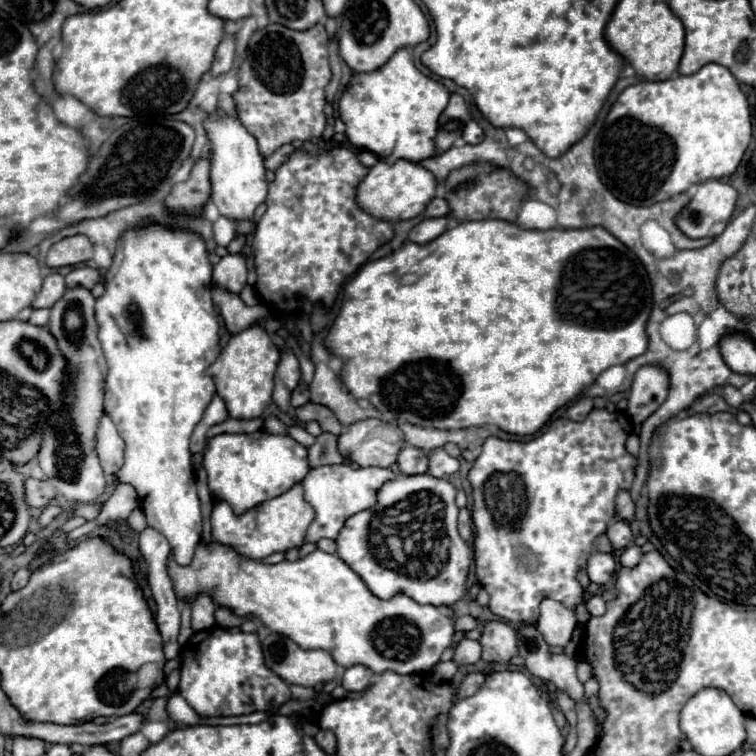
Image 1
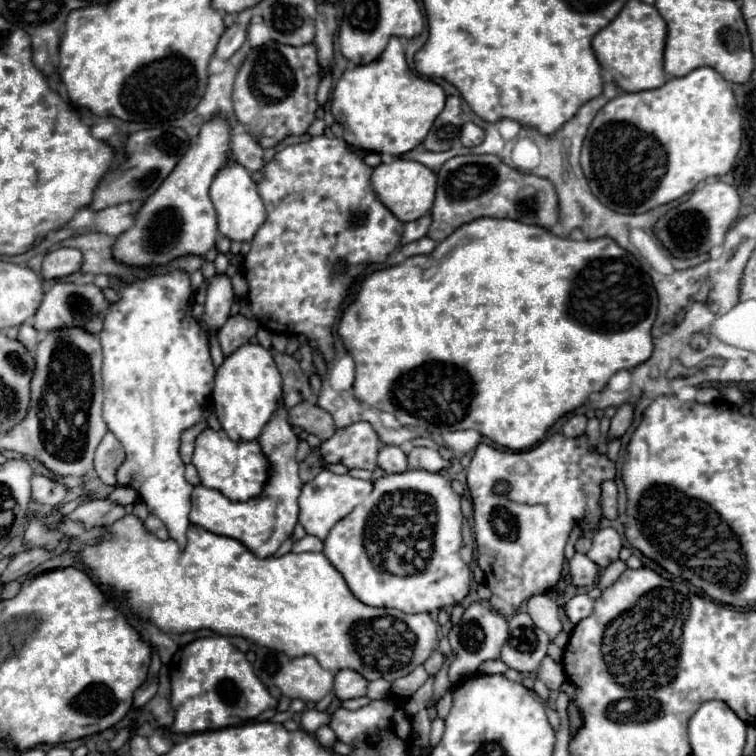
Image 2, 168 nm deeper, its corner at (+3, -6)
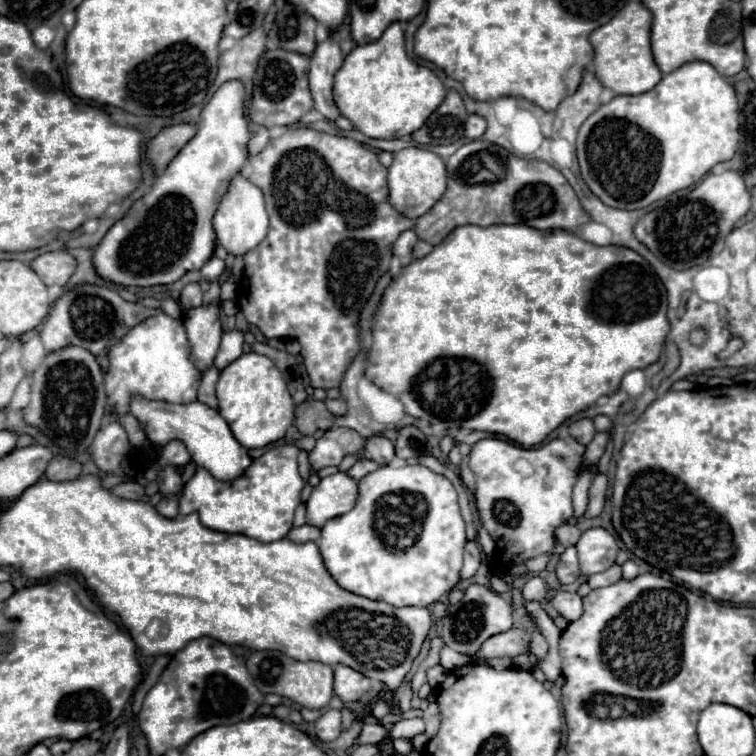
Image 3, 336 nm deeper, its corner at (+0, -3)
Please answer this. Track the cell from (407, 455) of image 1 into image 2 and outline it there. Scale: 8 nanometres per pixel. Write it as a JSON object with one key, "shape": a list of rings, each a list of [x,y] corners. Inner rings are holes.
{"shape":[[[387,445],[379,451],[379,459],[377,459],[379,467],[385,473],[405,473],[409,469],[407,465],[407,455],[401,447],[395,445]]]}

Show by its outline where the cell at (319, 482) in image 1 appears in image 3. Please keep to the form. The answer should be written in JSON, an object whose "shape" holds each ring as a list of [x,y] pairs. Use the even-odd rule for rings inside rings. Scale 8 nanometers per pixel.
{"shape":[[[344,472],[322,478],[320,484],[312,488],[312,494],[306,502],[306,522],[320,528],[326,520],[336,518],[338,514],[346,514],[346,510],[354,506],[356,494],[356,480]]]}

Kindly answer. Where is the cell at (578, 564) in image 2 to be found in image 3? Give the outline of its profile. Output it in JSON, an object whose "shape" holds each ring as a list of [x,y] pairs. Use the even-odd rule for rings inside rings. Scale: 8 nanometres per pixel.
{"shape":[[[574,546],[566,548],[564,554],[560,556],[558,564],[556,564],[556,578],[562,582],[562,584],[570,584],[578,578],[578,556],[576,556],[576,550]]]}

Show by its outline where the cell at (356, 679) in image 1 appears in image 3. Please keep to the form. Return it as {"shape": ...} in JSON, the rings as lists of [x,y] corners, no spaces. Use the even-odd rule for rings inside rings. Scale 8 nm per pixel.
{"shape":[[[334,666],[334,692],[342,702],[356,702],[370,690],[370,678],[350,666]]]}

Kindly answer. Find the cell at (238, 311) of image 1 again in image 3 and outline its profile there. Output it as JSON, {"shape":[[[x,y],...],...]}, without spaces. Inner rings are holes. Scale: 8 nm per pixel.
{"shape":[[[238,330],[226,332],[222,336],[222,344],[220,344],[216,360],[214,360],[214,366],[218,368],[218,372],[222,372],[230,362],[234,362],[236,358],[240,358],[242,348],[244,348],[244,336],[242,336],[242,332],[238,332]]]}

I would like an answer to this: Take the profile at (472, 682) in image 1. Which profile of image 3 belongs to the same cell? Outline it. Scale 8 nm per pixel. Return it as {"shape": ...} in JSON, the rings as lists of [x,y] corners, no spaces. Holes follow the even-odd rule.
{"shape":[[[432,702],[428,704],[428,708],[424,710],[424,716],[422,716],[424,724],[426,724],[426,736],[432,738],[436,732],[438,732],[438,726],[440,726],[440,712],[438,712],[438,704]]]}

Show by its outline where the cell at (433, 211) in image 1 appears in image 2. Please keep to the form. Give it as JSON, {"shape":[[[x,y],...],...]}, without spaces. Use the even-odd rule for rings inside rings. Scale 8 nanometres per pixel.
{"shape":[[[425,215],[421,219],[415,219],[411,223],[405,225],[405,233],[401,237],[401,243],[411,243],[411,241],[417,241],[419,237],[425,237],[427,231],[429,231],[429,225],[431,225],[431,215]]]}

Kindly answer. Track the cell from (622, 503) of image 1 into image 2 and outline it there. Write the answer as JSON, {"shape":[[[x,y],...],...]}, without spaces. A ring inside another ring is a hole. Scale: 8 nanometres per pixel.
{"shape":[[[613,481],[603,483],[603,497],[601,497],[601,509],[607,519],[617,519],[619,507],[617,507],[617,485]]]}

